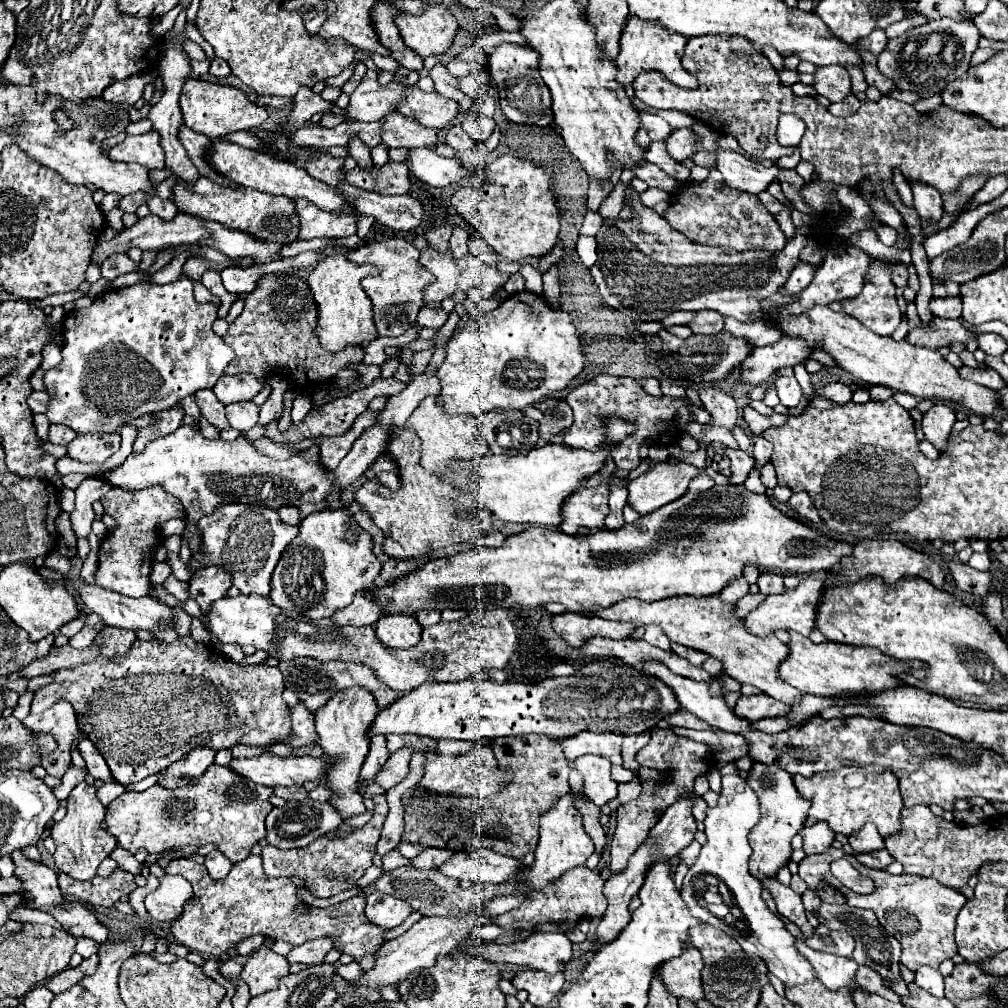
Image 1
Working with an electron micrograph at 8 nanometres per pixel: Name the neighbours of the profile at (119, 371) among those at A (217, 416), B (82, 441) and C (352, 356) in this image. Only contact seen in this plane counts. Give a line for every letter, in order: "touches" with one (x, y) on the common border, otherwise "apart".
A: touches (202, 388)
B: touches (99, 433)
C: touches (231, 349)

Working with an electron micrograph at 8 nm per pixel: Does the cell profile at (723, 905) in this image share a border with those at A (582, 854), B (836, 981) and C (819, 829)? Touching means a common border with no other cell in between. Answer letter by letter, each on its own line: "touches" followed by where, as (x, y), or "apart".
A: apart
B: touches (807, 959)
C: apart

